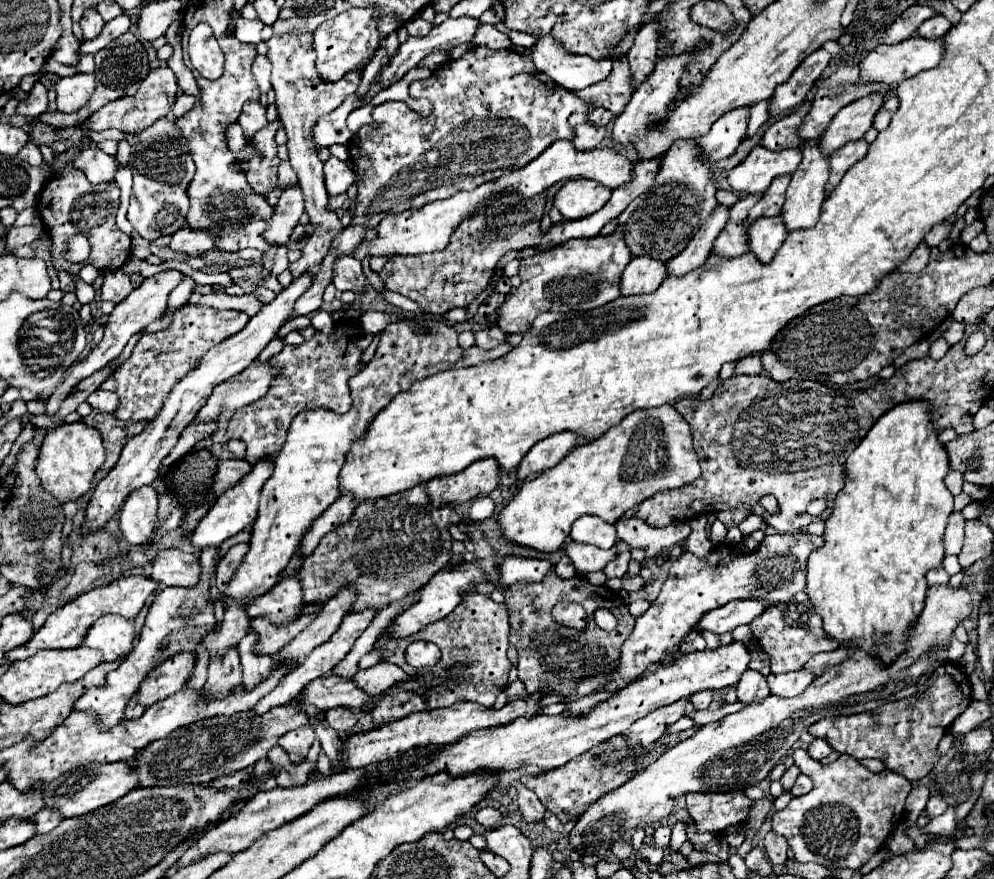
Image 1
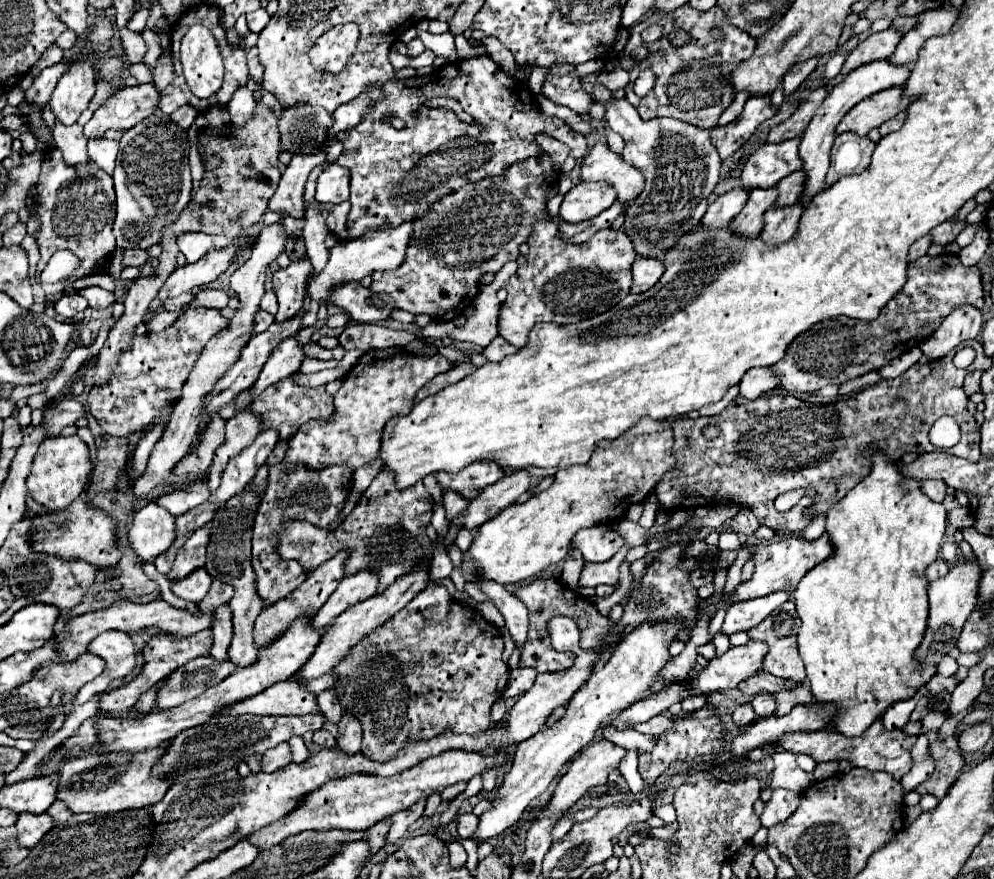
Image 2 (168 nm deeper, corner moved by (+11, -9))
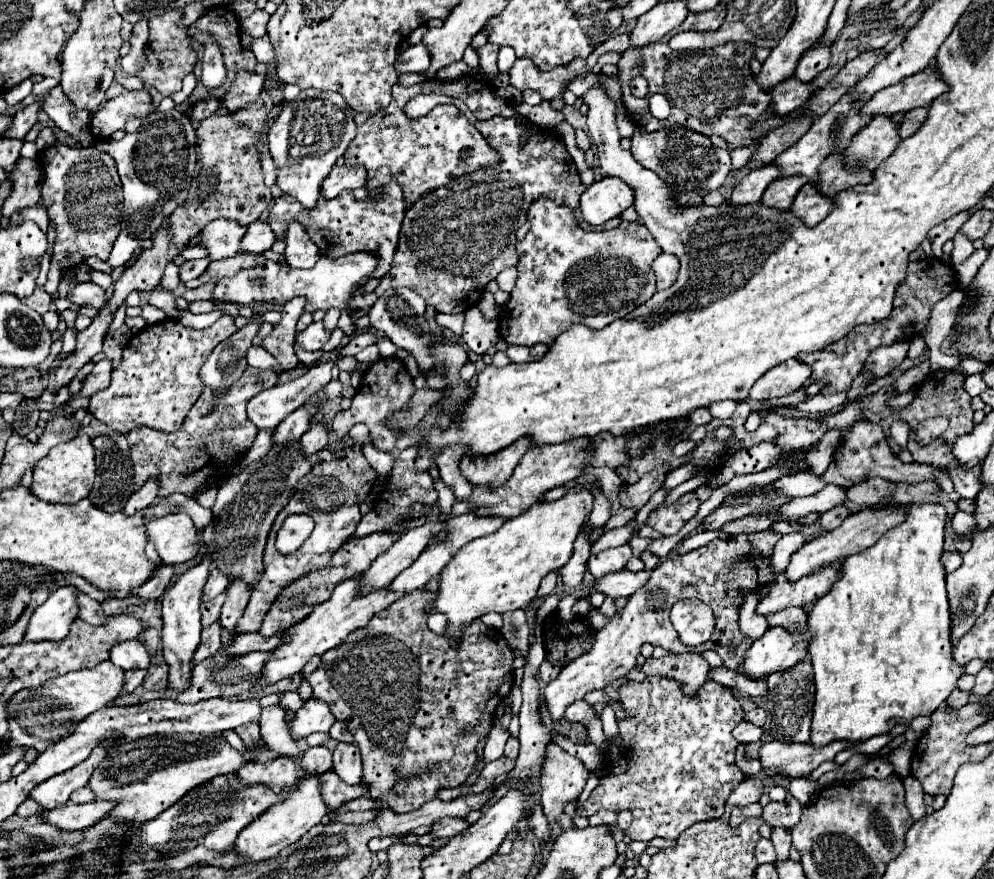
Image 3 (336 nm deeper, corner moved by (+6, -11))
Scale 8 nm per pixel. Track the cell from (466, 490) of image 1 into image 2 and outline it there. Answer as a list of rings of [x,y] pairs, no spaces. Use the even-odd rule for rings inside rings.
[[[479,462],[457,474],[437,474],[437,484],[441,490],[453,490],[465,500],[473,500],[483,492],[483,488],[497,482],[501,476],[501,466],[493,466],[493,462]]]

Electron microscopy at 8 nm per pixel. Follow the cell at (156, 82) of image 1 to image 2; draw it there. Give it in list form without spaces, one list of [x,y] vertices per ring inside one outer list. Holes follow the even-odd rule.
[[[139,84],[119,90],[109,102],[99,106],[93,118],[85,124],[85,138],[103,138],[109,128],[129,130],[149,118],[159,104],[159,90],[155,84]]]

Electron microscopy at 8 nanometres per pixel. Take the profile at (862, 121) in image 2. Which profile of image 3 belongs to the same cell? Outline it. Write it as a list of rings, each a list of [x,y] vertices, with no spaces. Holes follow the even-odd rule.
[[[930,64],[922,72],[908,76],[906,80],[900,80],[898,84],[888,86],[878,94],[874,94],[862,112],[870,116],[878,114],[894,116],[898,112],[908,112],[918,106],[928,106],[946,90],[948,84],[938,76],[934,64]]]

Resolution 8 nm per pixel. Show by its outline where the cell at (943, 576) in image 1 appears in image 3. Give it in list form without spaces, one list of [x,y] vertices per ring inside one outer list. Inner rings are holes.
[[[944,552],[942,554],[942,566],[946,568],[946,572],[954,572],[960,564],[962,564],[962,554],[958,554],[958,552]]]

